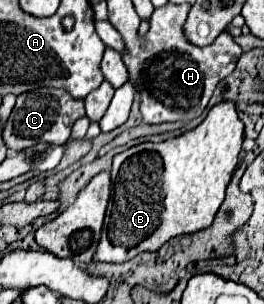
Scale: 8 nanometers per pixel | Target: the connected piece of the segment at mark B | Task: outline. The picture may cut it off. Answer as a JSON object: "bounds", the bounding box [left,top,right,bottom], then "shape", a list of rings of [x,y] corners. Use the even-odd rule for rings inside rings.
{"bounds":[95,102,245,262],"shape":[[[235,102],[215,104],[205,120],[181,136],[163,142],[141,142],[113,158],[113,208],[107,236],[97,246],[95,260],[127,262],[141,252],[159,250],[169,238],[211,226],[245,140]]]}

